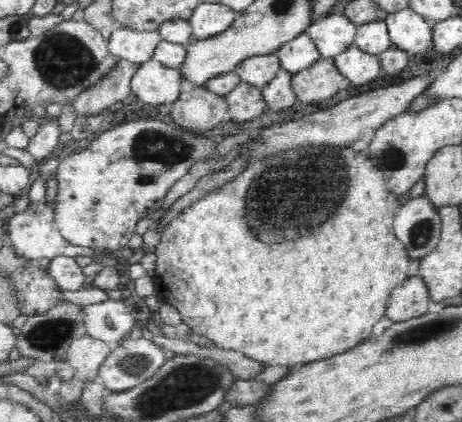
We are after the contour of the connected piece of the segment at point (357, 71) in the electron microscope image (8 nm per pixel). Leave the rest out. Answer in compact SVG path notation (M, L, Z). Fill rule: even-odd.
M352 45L345 52L334 57L335 65L343 76L349 78L349 84L367 84L383 73L379 56L364 52Z

